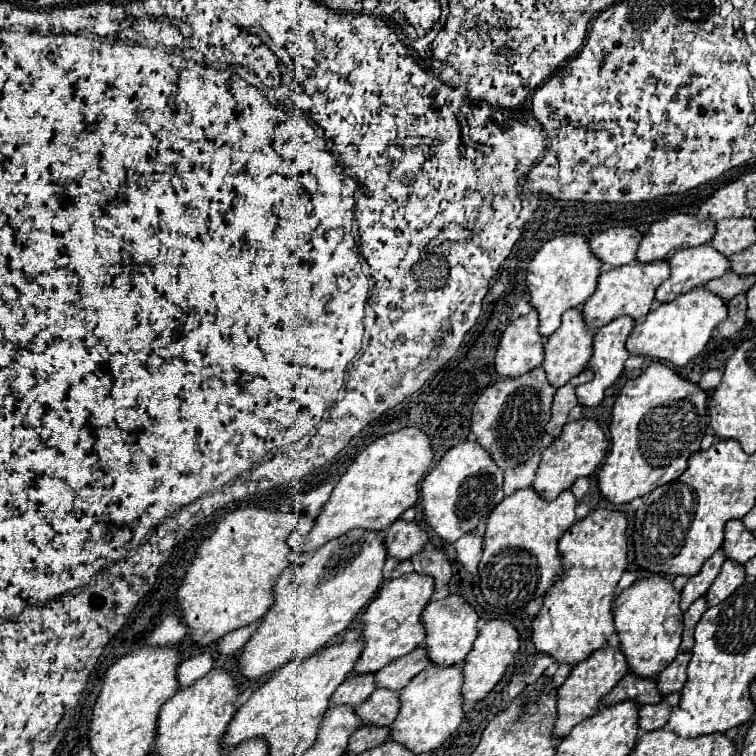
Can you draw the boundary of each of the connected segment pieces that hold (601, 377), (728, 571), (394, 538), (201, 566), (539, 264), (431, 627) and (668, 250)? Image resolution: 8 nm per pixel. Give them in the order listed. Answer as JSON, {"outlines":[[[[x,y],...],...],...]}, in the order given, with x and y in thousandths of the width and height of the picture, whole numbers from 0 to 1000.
{"outlines":[[[[817,419],[802,433],[794,433],[786,443],[786,467],[778,478],[786,491],[786,501],[762,515],[762,525],[775,538],[788,538],[796,530],[799,517],[820,499],[828,475],[833,467],[828,464],[828,448],[839,435],[839,422]]],[[[963,739],[958,742],[952,761],[944,766],[942,776],[934,784],[937,800],[947,800],[947,798],[958,795],[966,784],[971,784],[987,769],[987,758],[981,755],[981,750],[984,747],[979,747],[979,745],[963,745]]],[[[526,687],[524,692],[519,692],[511,702],[511,726],[513,726],[513,737],[524,737],[524,739],[542,739],[545,734],[550,734],[553,729],[561,726],[561,721],[569,716],[566,705],[550,692],[550,689],[532,689]]],[[[323,671],[323,673],[312,673],[312,676],[302,679],[299,687],[280,705],[280,710],[275,710],[265,721],[265,726],[243,763],[243,771],[235,779],[235,798],[238,798],[238,808],[243,811],[246,824],[251,829],[249,832],[251,845],[259,848],[262,853],[275,853],[275,851],[294,845],[299,837],[304,837],[315,829],[331,827],[339,819],[344,819],[347,813],[352,813],[352,806],[357,806],[357,798],[362,795],[362,766],[368,766],[368,761],[373,761],[373,755],[384,747],[381,734],[389,731],[389,729],[384,729],[381,710],[386,705],[405,708],[413,702],[413,697],[415,697],[415,687],[407,681],[370,679],[362,673]]],[[[738,311],[722,319],[698,351],[696,372],[701,385],[701,401],[714,417],[714,440],[720,446],[730,443],[741,433],[741,419],[749,409],[770,403],[791,377],[791,364],[796,361],[796,345],[780,332],[780,321],[772,311]]],[[[593,787],[587,792],[571,795],[563,808],[558,811],[558,824],[563,829],[563,856],[566,869],[577,880],[603,880],[616,872],[616,866],[624,861],[624,851],[632,843],[632,811],[630,806],[611,790],[611,787]]],[[[907,282],[884,284],[862,295],[860,306],[852,311],[847,321],[841,340],[849,348],[860,348],[870,343],[881,345],[897,329],[921,327],[942,319],[944,306],[947,306],[944,292],[926,292],[918,284],[907,284]]]]}

